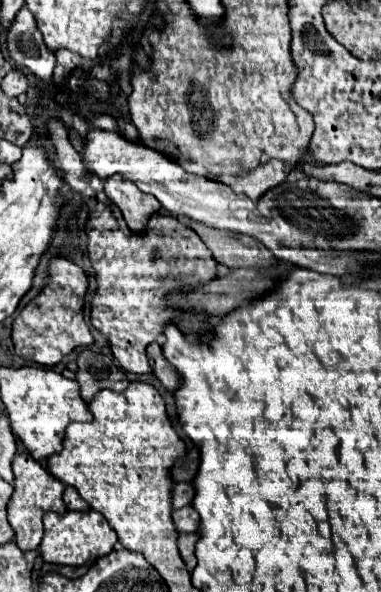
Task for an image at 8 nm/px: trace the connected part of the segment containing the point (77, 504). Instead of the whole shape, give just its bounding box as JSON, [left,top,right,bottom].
[64,487,90,511]

